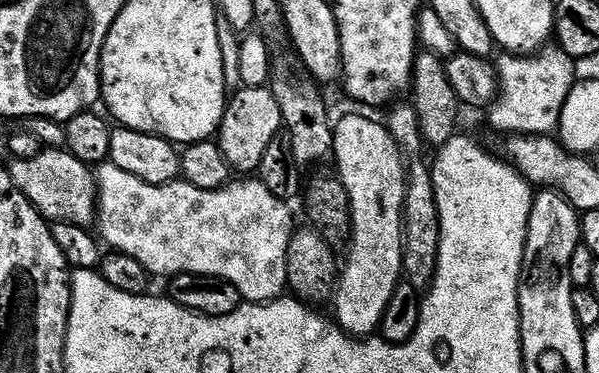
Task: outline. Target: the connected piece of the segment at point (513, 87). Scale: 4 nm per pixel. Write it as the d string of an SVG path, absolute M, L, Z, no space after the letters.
M552 48L539 55L505 52L500 55L504 57L495 58L498 96L491 102L492 110L488 113L488 121L498 132L504 133L503 135L543 137L559 130L564 104L578 80L577 62L567 57L563 49Z

